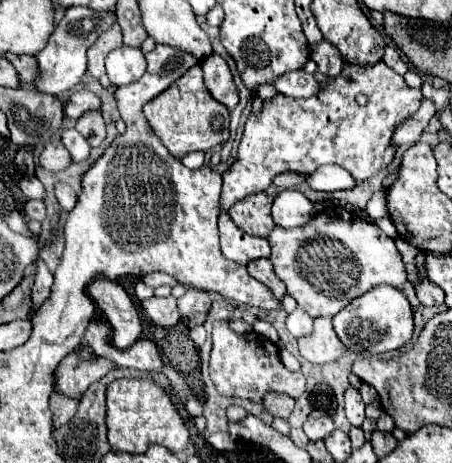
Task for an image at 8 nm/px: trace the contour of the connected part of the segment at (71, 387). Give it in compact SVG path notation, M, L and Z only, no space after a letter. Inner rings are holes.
M68 354L54 372L54 392L68 396L72 400L82 400L88 386L100 380L108 370L114 368L114 362L98 358L94 362L82 362L76 354Z

